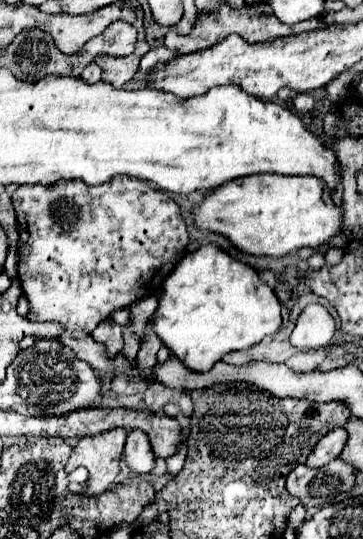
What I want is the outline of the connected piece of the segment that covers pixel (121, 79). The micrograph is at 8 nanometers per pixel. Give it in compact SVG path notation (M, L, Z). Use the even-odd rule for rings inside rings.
M133 52L123 58L113 58L113 56L101 56L95 60L95 64L103 70L101 80L109 82L113 88L121 88L127 84L135 72L127 72L127 68L137 68L141 60L141 52Z

